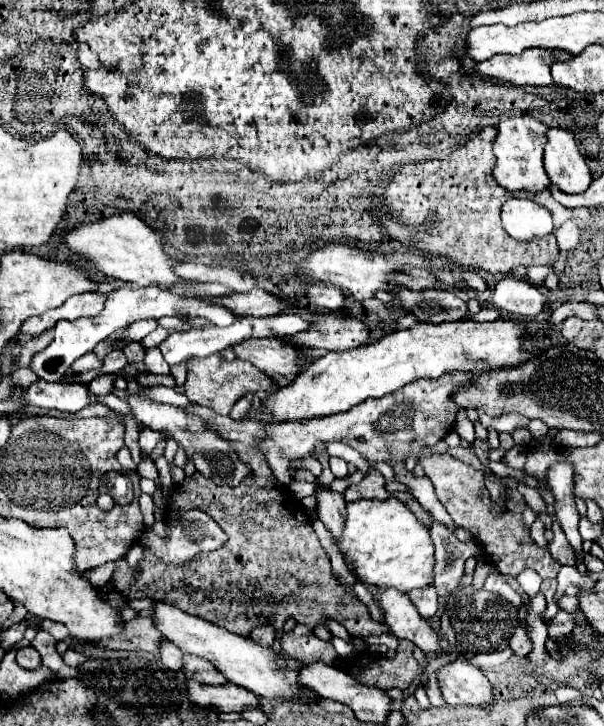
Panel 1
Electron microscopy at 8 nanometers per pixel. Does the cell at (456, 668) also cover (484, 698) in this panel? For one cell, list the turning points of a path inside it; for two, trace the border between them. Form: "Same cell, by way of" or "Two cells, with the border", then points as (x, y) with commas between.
Same cell, by way of (472, 681)

